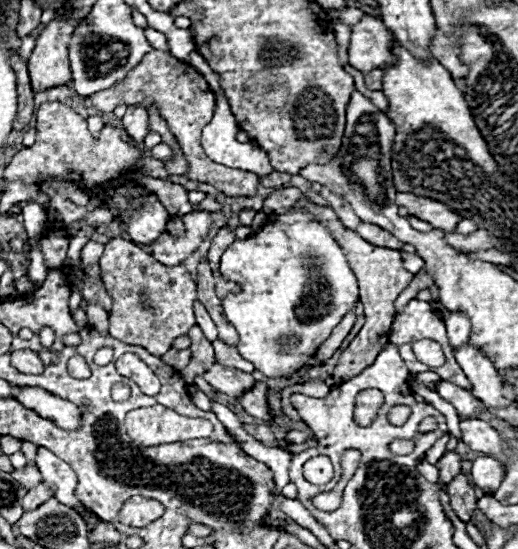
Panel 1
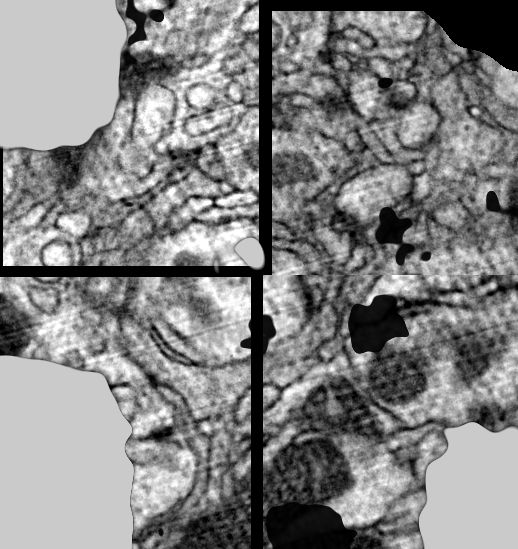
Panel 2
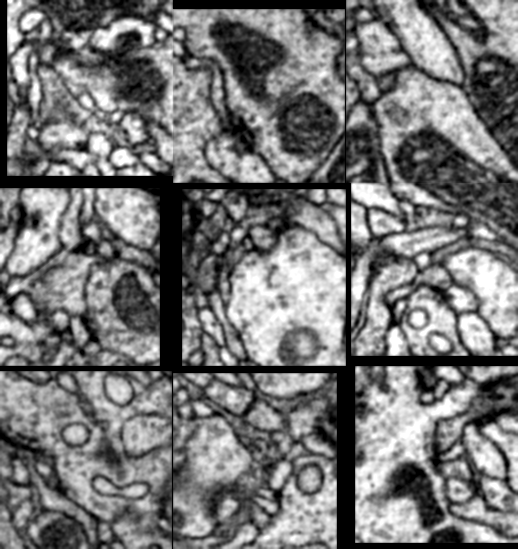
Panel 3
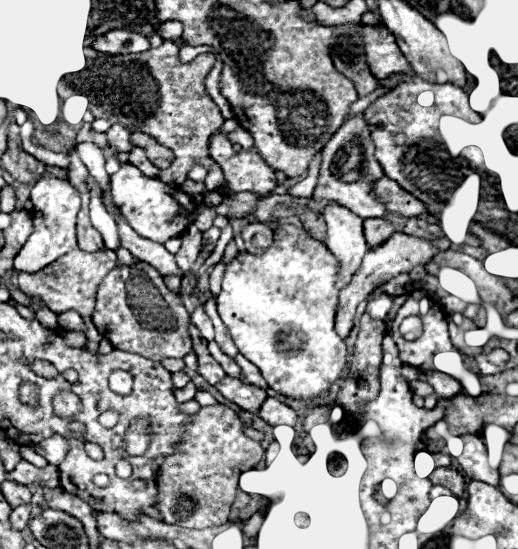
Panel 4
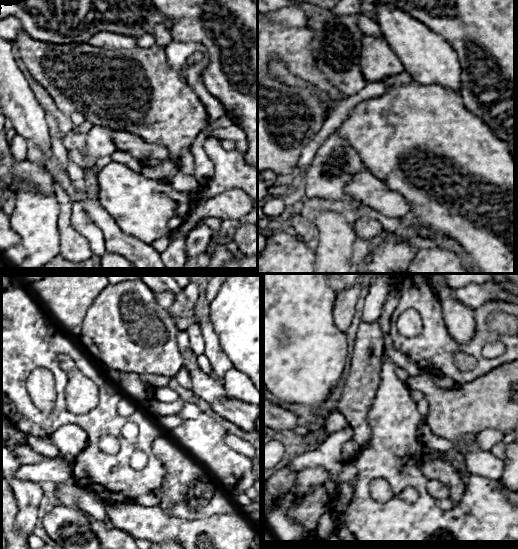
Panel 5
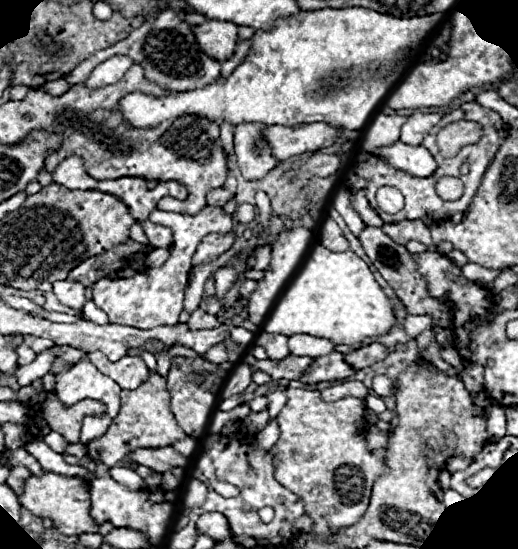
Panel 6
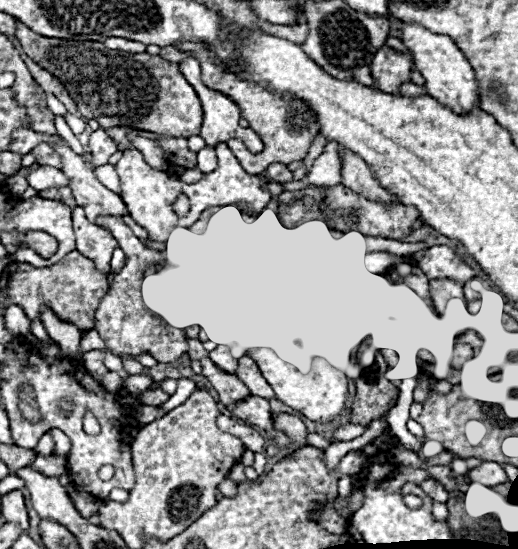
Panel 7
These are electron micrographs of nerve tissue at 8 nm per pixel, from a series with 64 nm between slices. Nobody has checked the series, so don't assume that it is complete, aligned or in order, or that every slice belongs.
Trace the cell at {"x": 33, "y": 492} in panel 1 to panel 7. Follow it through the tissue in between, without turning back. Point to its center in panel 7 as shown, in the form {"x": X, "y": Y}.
{"x": 2, "y": 540}

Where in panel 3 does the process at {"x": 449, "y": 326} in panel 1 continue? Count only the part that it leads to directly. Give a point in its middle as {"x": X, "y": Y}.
{"x": 463, "y": 301}

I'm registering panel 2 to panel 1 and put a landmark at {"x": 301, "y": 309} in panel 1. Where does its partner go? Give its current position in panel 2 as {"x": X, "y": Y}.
{"x": 204, "y": 305}

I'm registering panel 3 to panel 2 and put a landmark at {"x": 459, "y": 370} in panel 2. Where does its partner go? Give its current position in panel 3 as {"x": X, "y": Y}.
{"x": 285, "y": 67}

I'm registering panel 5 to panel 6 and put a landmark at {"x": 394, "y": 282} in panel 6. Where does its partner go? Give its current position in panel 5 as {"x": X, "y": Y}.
{"x": 354, "y": 384}

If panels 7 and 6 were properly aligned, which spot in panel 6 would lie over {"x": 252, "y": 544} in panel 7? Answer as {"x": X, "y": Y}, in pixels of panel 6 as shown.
{"x": 432, "y": 470}

